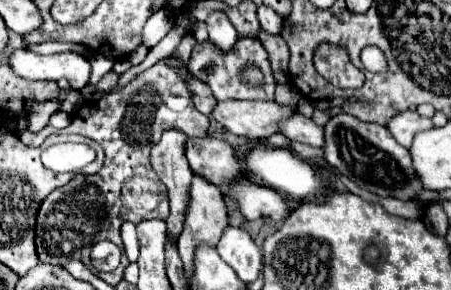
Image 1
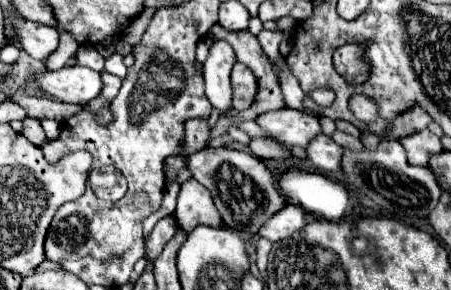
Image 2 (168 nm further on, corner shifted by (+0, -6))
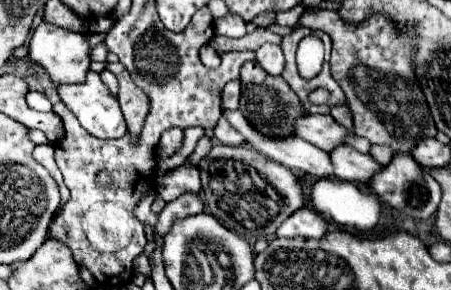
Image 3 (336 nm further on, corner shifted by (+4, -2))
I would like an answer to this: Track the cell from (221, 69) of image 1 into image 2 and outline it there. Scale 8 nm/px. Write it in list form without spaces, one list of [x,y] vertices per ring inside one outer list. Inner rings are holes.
[[[235,62],[231,74],[231,88],[233,88],[233,108],[247,110],[257,96],[257,78],[253,78],[253,72],[245,64]]]

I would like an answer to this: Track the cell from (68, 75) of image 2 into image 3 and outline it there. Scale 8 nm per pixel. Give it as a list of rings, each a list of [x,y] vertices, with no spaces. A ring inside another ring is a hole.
[[[87,72],[85,84],[59,86],[57,92],[59,92],[61,100],[67,104],[67,108],[71,108],[71,112],[77,116],[81,126],[85,126],[85,130],[91,132],[95,138],[121,138],[127,132],[127,124],[125,124],[125,118],[121,114],[119,100],[101,82],[97,72]]]

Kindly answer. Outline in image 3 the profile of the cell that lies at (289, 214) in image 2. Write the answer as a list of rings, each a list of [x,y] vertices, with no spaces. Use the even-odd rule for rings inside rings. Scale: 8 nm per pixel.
[[[305,206],[297,210],[293,216],[289,216],[277,230],[277,238],[321,238],[327,234],[327,220],[321,220],[317,212],[311,206]]]

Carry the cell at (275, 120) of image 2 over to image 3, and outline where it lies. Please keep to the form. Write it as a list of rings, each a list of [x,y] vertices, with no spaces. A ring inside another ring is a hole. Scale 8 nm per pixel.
[[[309,114],[309,116],[297,118],[295,132],[299,138],[309,140],[311,144],[315,144],[325,152],[331,152],[333,148],[337,148],[337,144],[345,144],[347,136],[351,134],[351,130],[337,124],[329,114],[325,116]]]

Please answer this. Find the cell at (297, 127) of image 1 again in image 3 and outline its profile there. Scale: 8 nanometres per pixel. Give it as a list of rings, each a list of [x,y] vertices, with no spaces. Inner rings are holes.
[[[339,146],[331,152],[331,162],[335,170],[335,178],[349,180],[353,184],[369,184],[373,172],[383,168],[373,160],[371,154],[361,154],[353,146]]]

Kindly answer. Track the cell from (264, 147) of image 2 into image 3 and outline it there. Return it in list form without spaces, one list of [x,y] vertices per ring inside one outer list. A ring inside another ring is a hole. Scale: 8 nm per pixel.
[[[225,116],[219,118],[219,122],[215,124],[213,132],[215,132],[215,136],[219,138],[221,144],[231,144],[231,146],[239,146],[239,144],[243,144],[241,134],[233,130],[233,126],[229,124],[229,120],[225,120]]]

